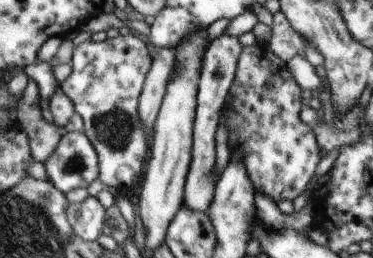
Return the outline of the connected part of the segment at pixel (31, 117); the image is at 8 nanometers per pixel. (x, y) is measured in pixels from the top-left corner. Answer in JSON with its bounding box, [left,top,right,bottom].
[17,78,62,163]

